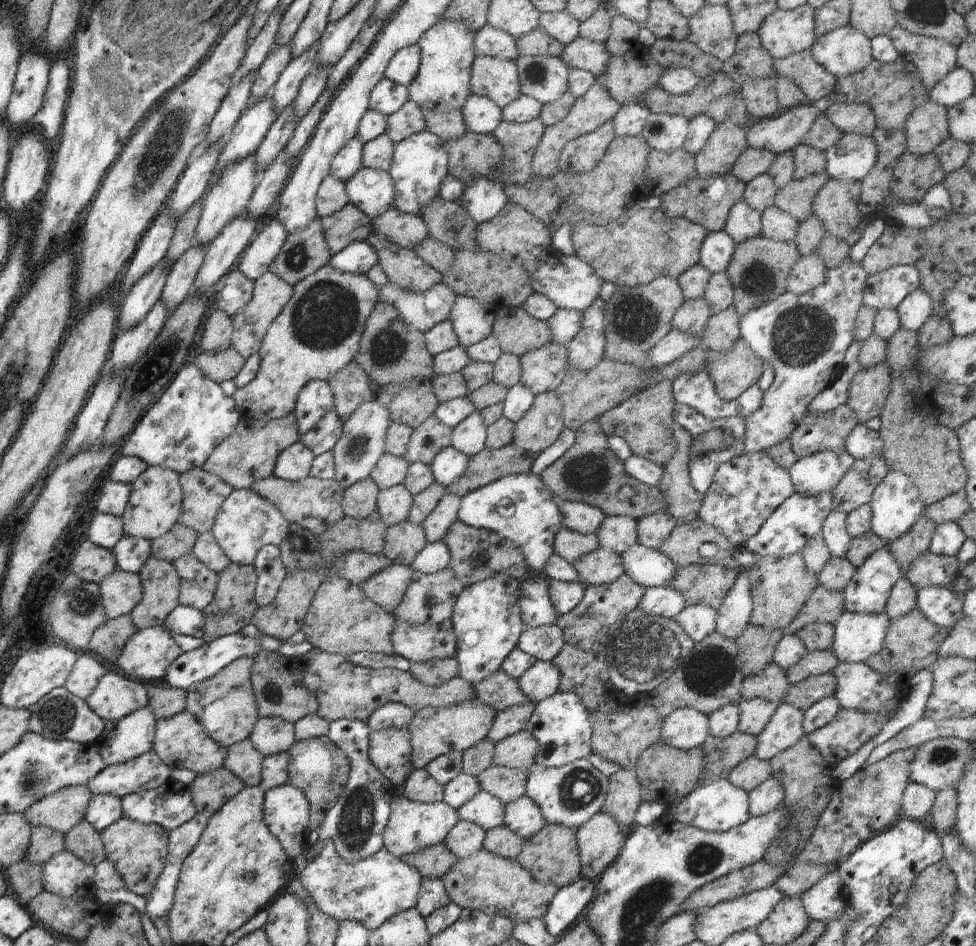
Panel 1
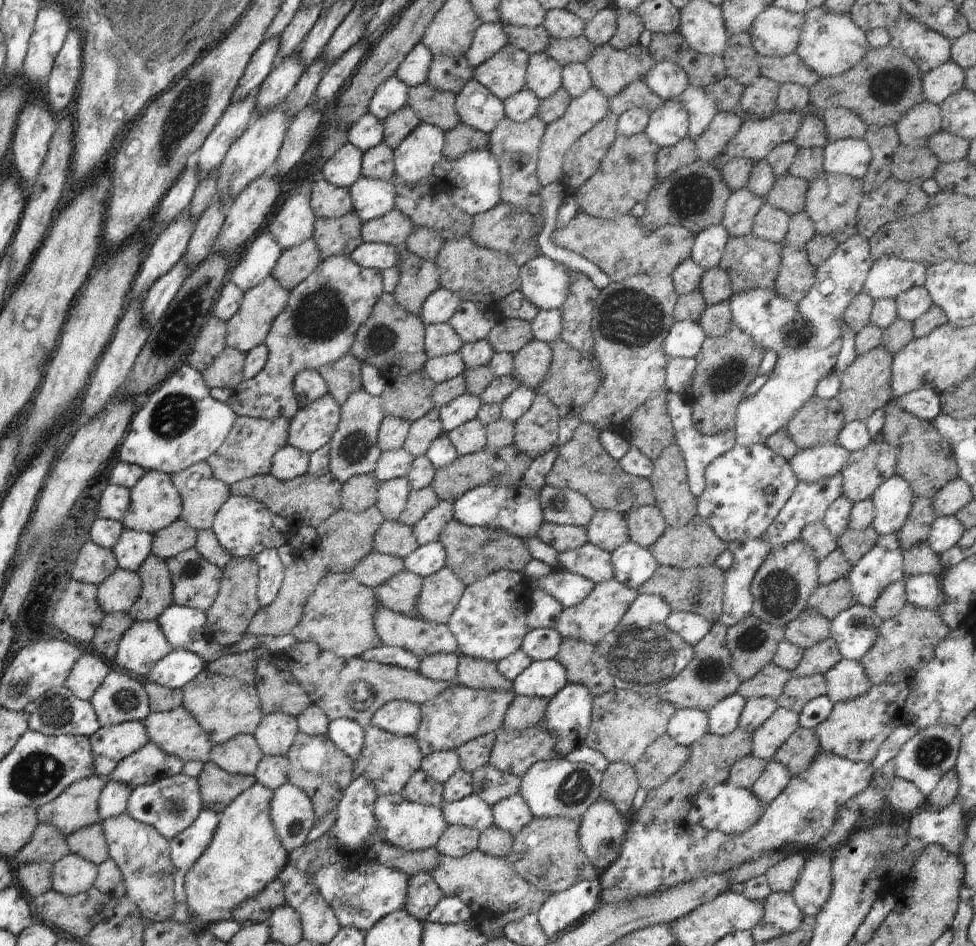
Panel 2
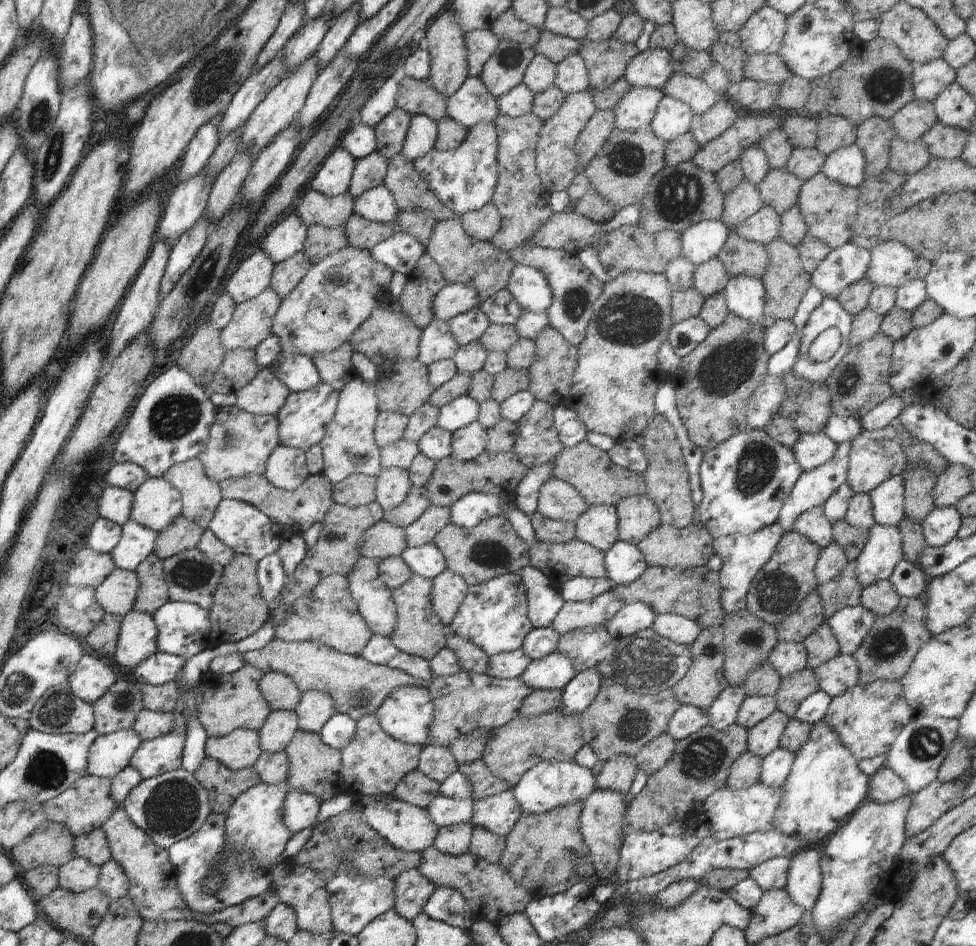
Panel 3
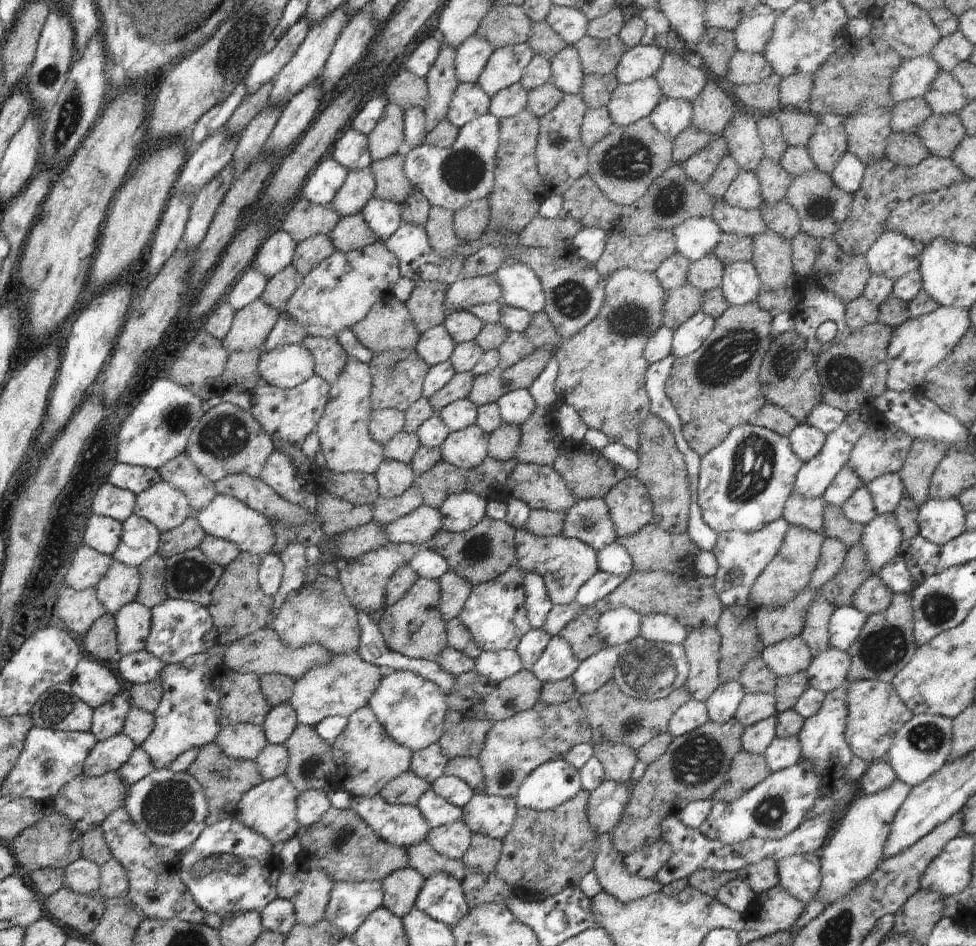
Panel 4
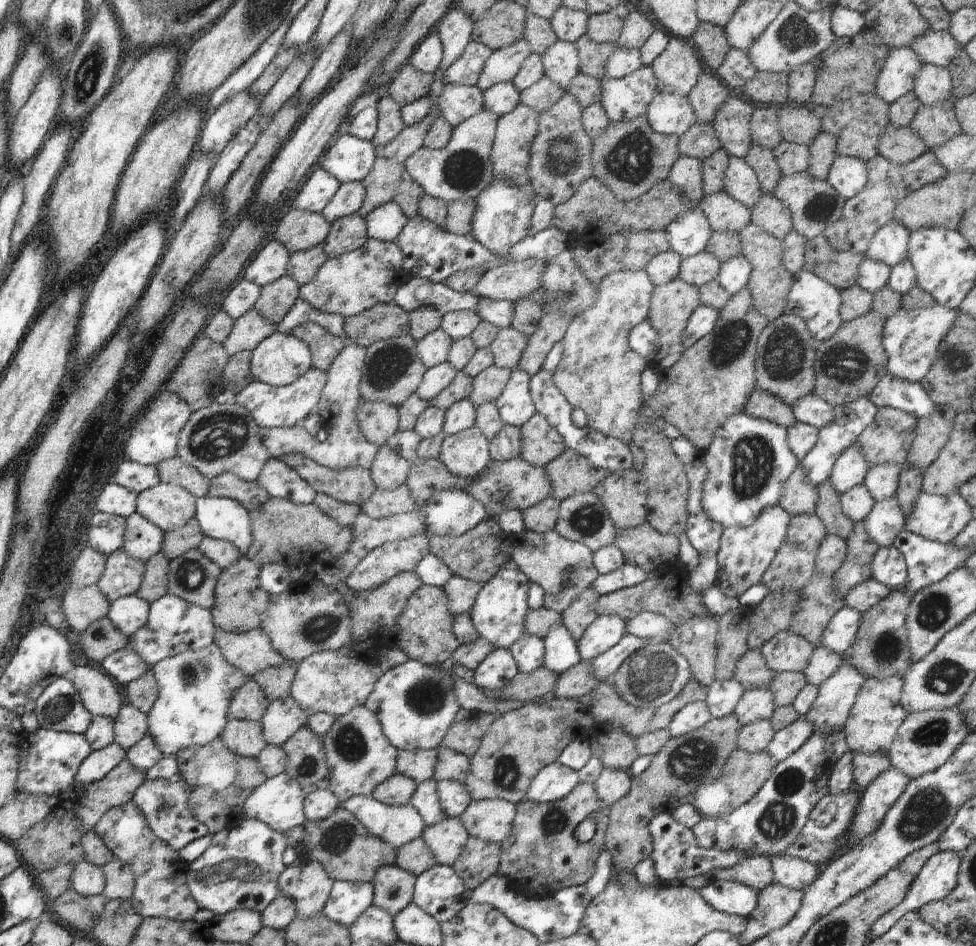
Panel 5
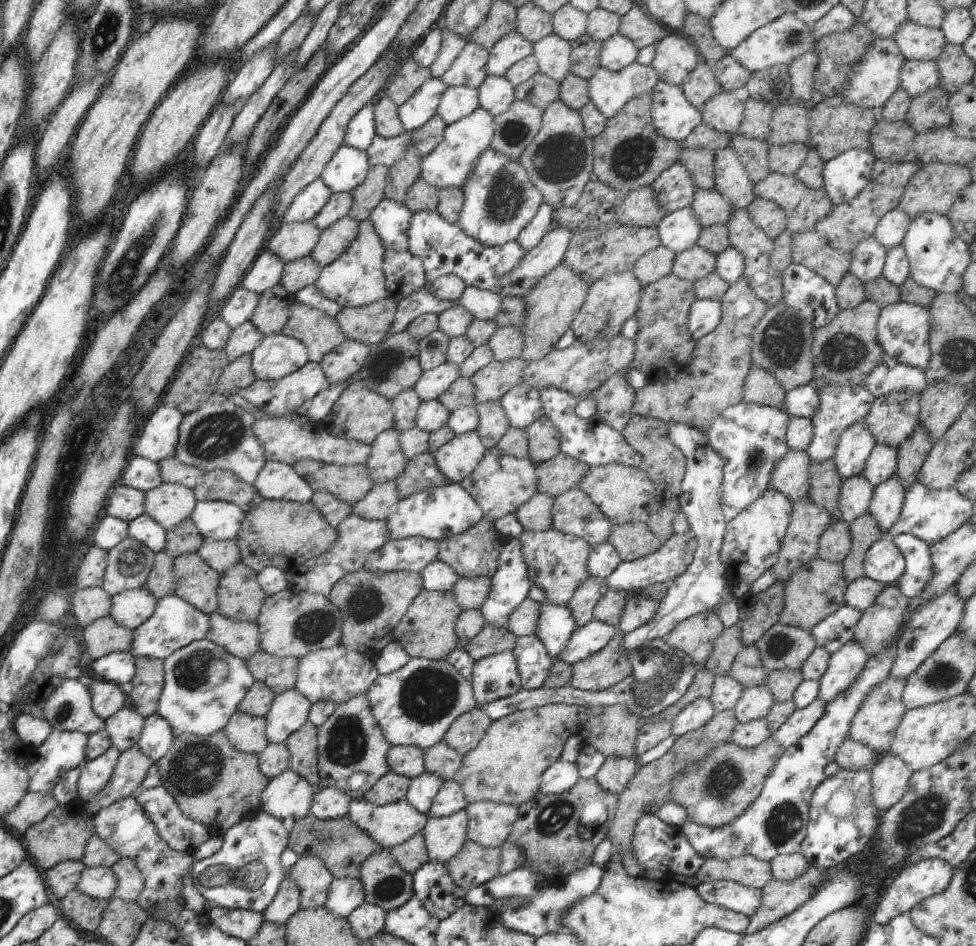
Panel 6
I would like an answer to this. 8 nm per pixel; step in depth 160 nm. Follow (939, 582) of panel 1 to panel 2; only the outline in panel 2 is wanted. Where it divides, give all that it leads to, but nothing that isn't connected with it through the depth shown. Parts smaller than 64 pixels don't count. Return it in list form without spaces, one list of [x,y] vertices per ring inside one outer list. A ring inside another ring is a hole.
[[[922,541],[903,551],[903,571],[906,575],[929,574],[939,578],[944,568],[939,556]]]

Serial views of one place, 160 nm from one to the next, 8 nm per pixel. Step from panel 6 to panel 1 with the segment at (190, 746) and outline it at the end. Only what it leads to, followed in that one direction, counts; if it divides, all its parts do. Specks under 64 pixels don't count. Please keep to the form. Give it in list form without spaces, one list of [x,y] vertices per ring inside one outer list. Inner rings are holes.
[[[220,767],[198,775],[190,786],[190,792],[196,812],[211,817],[244,787],[243,780],[226,767]]]

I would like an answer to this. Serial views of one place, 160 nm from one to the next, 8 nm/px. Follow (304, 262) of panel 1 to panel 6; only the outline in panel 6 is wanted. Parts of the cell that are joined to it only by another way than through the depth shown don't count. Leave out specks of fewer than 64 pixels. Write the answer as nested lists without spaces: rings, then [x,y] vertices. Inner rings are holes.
[[[278,284],[274,288],[263,292],[259,295],[258,306],[256,306],[254,314],[250,317],[250,322],[264,335],[280,334],[289,317],[289,304],[292,296],[288,294],[285,288]]]

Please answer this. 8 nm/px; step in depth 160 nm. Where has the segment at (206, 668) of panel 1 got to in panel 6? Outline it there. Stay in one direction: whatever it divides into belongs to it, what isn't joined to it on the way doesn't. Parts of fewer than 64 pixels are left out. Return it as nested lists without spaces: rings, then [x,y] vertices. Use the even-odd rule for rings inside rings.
[[[115,652],[94,659],[92,668],[102,680],[128,688],[136,674],[135,656],[127,652]]]

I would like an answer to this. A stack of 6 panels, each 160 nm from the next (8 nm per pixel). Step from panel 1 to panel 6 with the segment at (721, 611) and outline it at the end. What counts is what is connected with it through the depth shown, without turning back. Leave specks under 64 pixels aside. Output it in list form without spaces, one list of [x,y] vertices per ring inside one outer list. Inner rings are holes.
[[[771,487],[759,499],[749,504],[748,508],[729,515],[720,560],[724,563],[725,577],[731,588],[742,580],[753,583],[765,570],[778,562],[780,545],[786,536],[791,512],[791,500]]]

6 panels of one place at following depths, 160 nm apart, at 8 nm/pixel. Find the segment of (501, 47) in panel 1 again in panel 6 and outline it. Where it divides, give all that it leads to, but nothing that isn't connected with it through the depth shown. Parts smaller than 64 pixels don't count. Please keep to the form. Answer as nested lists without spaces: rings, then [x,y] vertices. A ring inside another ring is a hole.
[[[470,40],[464,45],[462,52],[441,76],[447,87],[472,87],[477,89],[488,76],[487,58],[490,51],[481,44]]]

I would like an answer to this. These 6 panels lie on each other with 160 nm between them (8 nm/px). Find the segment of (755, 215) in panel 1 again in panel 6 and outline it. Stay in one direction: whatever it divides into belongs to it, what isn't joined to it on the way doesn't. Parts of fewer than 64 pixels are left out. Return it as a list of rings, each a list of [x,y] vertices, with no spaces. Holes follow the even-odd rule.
[[[730,147],[718,149],[715,154],[713,186],[736,209],[745,209],[754,200],[754,185],[736,151]]]

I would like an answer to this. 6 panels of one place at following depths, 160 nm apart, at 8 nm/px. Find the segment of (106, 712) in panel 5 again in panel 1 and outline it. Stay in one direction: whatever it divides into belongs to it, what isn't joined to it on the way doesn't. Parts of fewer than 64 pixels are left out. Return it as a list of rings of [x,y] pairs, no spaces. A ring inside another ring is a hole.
[[[81,652],[78,660],[74,663],[72,672],[64,683],[64,687],[73,695],[86,701],[97,687],[100,678],[106,673],[108,673],[106,668],[89,652]]]

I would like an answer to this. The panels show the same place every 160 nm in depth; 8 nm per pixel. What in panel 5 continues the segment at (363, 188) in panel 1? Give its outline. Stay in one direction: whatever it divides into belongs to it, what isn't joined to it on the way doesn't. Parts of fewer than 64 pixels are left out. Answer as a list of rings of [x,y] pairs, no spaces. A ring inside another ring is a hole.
[[[396,201],[381,204],[365,216],[368,238],[394,243],[407,220]]]

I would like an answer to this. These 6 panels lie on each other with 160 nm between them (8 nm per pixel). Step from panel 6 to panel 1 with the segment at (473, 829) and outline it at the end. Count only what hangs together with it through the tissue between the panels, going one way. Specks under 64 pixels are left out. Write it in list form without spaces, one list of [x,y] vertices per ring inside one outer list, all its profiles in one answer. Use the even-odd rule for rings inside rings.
[[[526,796],[505,805],[503,824],[523,839],[535,835],[546,823],[540,808]]]

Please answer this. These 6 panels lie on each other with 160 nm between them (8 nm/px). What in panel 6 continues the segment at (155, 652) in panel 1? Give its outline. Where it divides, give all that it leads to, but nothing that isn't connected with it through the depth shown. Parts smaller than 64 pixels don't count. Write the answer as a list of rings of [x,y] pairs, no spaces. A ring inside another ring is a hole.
[[[146,587],[130,589],[111,597],[110,616],[134,631],[154,614],[156,605],[157,598]]]

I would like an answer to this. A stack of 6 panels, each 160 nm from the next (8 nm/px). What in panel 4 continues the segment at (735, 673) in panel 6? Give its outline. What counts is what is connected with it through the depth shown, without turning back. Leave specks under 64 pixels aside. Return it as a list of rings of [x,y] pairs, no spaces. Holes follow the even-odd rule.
[[[760,658],[750,659],[741,670],[740,684],[745,693],[770,693],[776,688],[777,676],[768,668],[768,665]]]

